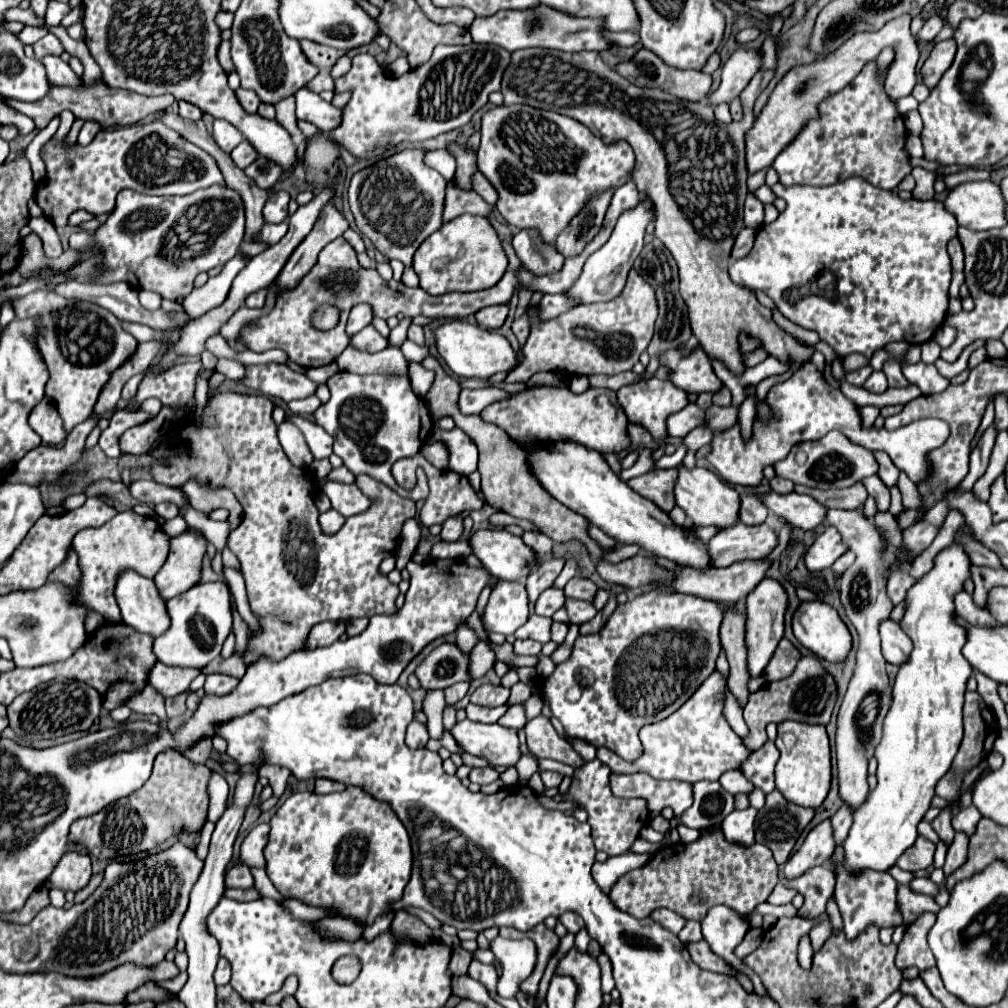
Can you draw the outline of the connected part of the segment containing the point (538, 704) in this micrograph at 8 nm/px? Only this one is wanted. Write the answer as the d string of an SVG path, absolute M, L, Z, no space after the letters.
M529 697L524 703L526 709L527 721L538 716L542 712L543 700L537 697Z

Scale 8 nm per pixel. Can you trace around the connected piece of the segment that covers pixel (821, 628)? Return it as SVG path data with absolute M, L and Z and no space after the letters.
M821 600L801 602L793 614L793 634L819 658L841 662L851 650L851 634L839 614Z

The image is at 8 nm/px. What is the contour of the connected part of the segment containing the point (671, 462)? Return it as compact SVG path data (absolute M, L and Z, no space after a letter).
M679 446L679 448L675 450L675 454L659 458L659 460L657 460L657 464L655 464L651 470L659 470L659 468L677 468L677 466L681 464L681 460L683 460L685 452L687 452L687 450L685 450L685 446Z

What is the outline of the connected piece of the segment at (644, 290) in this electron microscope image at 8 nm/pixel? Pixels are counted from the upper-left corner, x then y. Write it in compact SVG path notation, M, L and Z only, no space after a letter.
M631 270L623 294L611 302L577 306L545 324L539 324L533 318L531 334L523 348L525 360L505 378L505 382L525 384L535 372L543 370L565 370L583 376L627 372L639 362L641 352L651 342L655 318L655 290L635 270Z

